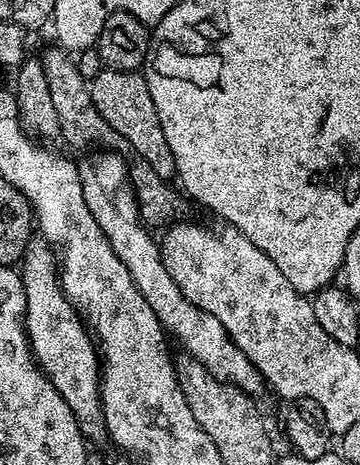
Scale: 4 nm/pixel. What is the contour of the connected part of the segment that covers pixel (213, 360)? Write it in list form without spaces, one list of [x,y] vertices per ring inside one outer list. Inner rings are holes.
[[[90,152],[85,155],[83,162],[77,163],[78,175],[84,188],[84,204],[88,204],[88,212],[96,224],[100,224],[100,232],[108,236],[108,244],[124,263],[124,268],[132,276],[136,288],[140,288],[140,296],[148,300],[148,308],[156,312],[162,329],[171,339],[178,338],[185,353],[191,358],[200,360],[212,376],[221,382],[230,382],[239,386],[243,392],[258,396],[264,390],[264,383],[258,374],[258,369],[240,352],[240,348],[230,339],[230,333],[212,316],[192,304],[180,292],[176,280],[164,268],[162,247],[157,237],[153,238],[151,231],[143,225],[138,215],[138,205],[134,199],[134,188],[130,184],[130,173],[126,171],[126,162],[120,155],[113,152]],[[87,157],[87,158],[86,158]],[[150,233],[150,234],[149,234]]]

